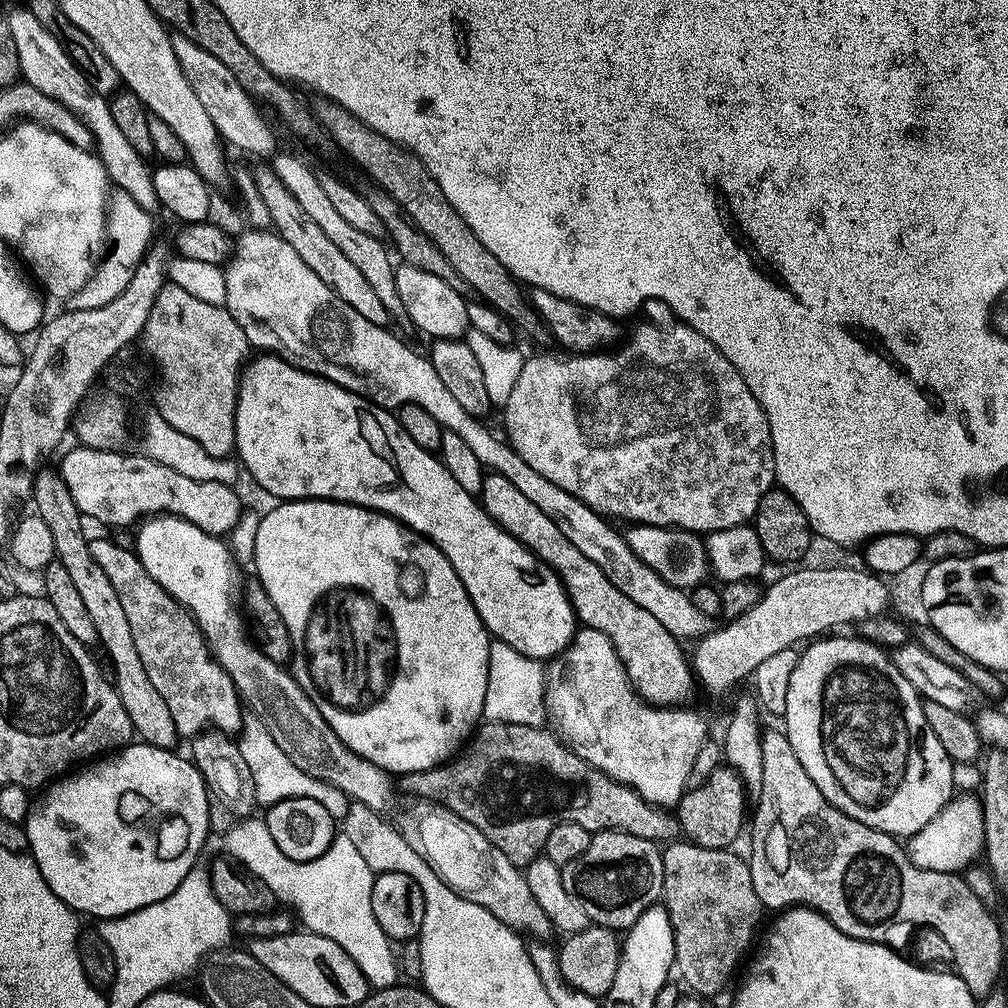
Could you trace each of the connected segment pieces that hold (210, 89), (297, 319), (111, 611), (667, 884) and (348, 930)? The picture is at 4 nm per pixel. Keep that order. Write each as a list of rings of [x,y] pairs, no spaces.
[[[182,35],[172,38],[172,49],[178,58],[179,66],[186,75],[186,80],[194,89],[198,102],[206,109],[206,114],[219,131],[221,139],[227,144],[254,156],[273,157],[277,153],[276,138],[260,114],[254,98],[245,90],[238,78],[235,78],[228,66],[223,66],[218,58],[207,54],[197,43]]]
[[[248,230],[248,233],[242,235],[239,242],[237,240],[235,243],[234,257],[225,267],[225,276],[227,278],[226,307],[232,317],[242,326],[245,341],[248,340],[254,347],[260,348],[259,351],[277,354],[300,371],[319,376],[320,379],[328,380],[348,392],[371,400],[377,407],[386,408],[392,412],[406,405],[420,405],[427,413],[431,414],[431,417],[440,424],[441,428],[447,432],[458,434],[470,450],[474,451],[487,471],[510,479],[510,482],[530,502],[534,503],[534,506],[537,506],[542,514],[550,518],[558,530],[578,550],[581,550],[590,562],[603,571],[606,578],[610,579],[610,582],[618,590],[621,590],[622,594],[625,594],[632,602],[637,602],[642,610],[647,610],[654,615],[654,618],[657,618],[658,622],[661,622],[670,634],[674,634],[676,639],[694,642],[717,630],[717,621],[702,614],[694,606],[692,597],[687,591],[670,586],[657,572],[636,556],[625,537],[612,529],[610,526],[612,524],[605,517],[582,503],[574,495],[566,493],[546,478],[542,478],[533,467],[521,458],[515,447],[506,442],[503,442],[503,445],[488,429],[483,428],[483,423],[466,412],[438,377],[438,372],[430,359],[425,355],[416,354],[398,337],[390,334],[389,329],[372,324],[356,312],[352,306],[348,306],[342,298],[322,282],[322,279],[305,264],[296,250],[290,247],[278,234],[268,230]]]
[[[55,471],[44,472],[35,477],[34,495],[36,494],[35,511],[50,526],[54,534],[56,560],[66,568],[70,578],[74,580],[75,589],[83,599],[90,617],[98,630],[103,651],[113,659],[117,670],[116,693],[122,698],[122,706],[130,714],[130,722],[136,728],[136,736],[143,743],[155,748],[175,749],[181,739],[174,726],[174,718],[170,715],[170,706],[166,706],[166,698],[154,690],[154,682],[150,682],[150,674],[146,674],[146,666],[142,666],[142,654],[138,654],[138,646],[134,646],[134,630],[130,630],[130,618],[126,618],[126,606],[122,606],[122,598],[118,598],[118,590],[114,590],[114,582],[106,578],[106,570],[98,566],[92,553],[89,537],[84,537],[80,529],[81,517],[76,510],[76,503],[70,490]]]
[[[672,842],[663,849],[664,899],[674,934],[676,935],[676,968],[678,976],[689,984],[691,991],[701,998],[716,996],[731,982],[742,958],[751,946],[764,907],[754,889],[751,865],[732,850],[699,848],[691,842]]]
[[[248,818],[238,822],[232,830],[228,831],[224,838],[224,850],[233,861],[238,860],[239,865],[257,880],[268,886],[279,903],[286,905],[289,909],[295,908],[302,918],[303,927],[319,936],[330,938],[337,942],[352,958],[363,974],[368,979],[369,985],[376,990],[395,987],[400,979],[400,964],[394,954],[393,941],[391,941],[382,926],[378,923],[378,918],[374,915],[373,908],[373,882],[376,874],[370,870],[365,858],[359,854],[358,848],[348,836],[337,835],[336,840],[331,844],[330,850],[322,858],[299,861],[287,858],[275,845],[274,838],[271,837],[267,821],[257,818]]]

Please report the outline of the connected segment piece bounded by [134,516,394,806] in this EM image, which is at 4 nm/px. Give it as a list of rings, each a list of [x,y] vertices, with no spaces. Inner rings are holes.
[[[176,516],[148,518],[139,525],[139,528],[140,533],[136,536],[134,551],[139,556],[142,566],[150,574],[150,578],[154,578],[154,582],[161,584],[179,602],[180,607],[190,613],[200,631],[204,633],[204,639],[208,641],[216,659],[236,683],[236,691],[239,692],[243,703],[252,704],[253,710],[251,711],[259,714],[266,721],[274,742],[293,760],[298,769],[336,787],[344,792],[352,802],[380,806],[384,795],[388,792],[388,787],[394,783],[393,777],[378,766],[366,762],[358,754],[351,752],[340,741],[338,734],[330,730],[326,718],[322,718],[318,706],[300,689],[300,684],[291,671],[285,665],[274,663],[263,647],[256,645],[255,648],[248,641],[249,625],[246,620],[246,625],[244,625],[242,617],[232,616],[232,611],[236,608],[236,600],[238,604],[242,596],[242,584],[240,588],[242,568],[232,556],[232,549],[229,545],[221,537],[206,534],[198,530],[198,526],[179,520]]]

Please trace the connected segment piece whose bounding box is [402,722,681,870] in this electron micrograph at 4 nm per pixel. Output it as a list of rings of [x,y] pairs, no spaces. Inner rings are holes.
[[[485,723],[475,733],[471,743],[451,762],[442,764],[438,768],[432,768],[429,772],[415,772],[412,776],[405,776],[403,777],[402,784],[404,784],[405,790],[410,795],[417,796],[415,798],[417,801],[440,804],[444,808],[447,808],[449,812],[458,814],[458,818],[470,822],[470,826],[482,830],[482,834],[486,834],[486,838],[490,838],[490,842],[494,846],[498,846],[498,850],[502,850],[502,854],[506,854],[506,858],[510,858],[510,862],[514,862],[517,868],[521,870],[527,869],[529,864],[544,856],[546,838],[550,838],[554,826],[562,826],[562,822],[578,822],[578,826],[583,826],[593,834],[598,832],[629,832],[630,834],[634,834],[634,838],[646,838],[647,840],[657,842],[672,842],[681,835],[680,821],[675,815],[669,814],[663,808],[655,808],[653,804],[647,804],[633,788],[622,786],[618,782],[611,780],[606,773],[589,766],[582,758],[578,758],[578,754],[572,752],[572,749],[556,735],[555,731],[549,730],[547,727],[531,728],[530,726],[514,726],[513,724]]]

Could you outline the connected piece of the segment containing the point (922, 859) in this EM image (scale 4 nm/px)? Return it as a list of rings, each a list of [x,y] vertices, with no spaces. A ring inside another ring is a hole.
[[[957,795],[917,836],[907,841],[906,851],[912,864],[927,872],[967,873],[985,855],[986,826],[984,806],[975,795]],[[976,798],[976,800],[975,800]]]

